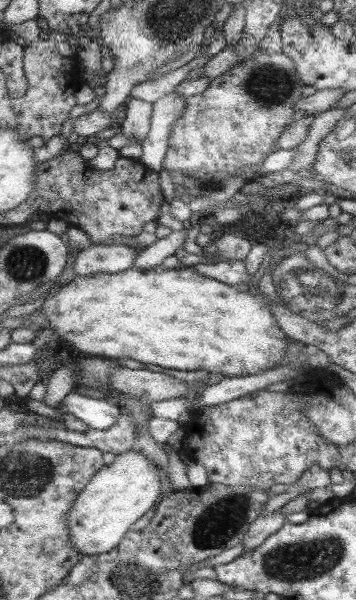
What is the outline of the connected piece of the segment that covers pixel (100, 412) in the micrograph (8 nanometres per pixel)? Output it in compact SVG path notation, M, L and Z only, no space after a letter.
M73 391L59 405L64 413L73 414L91 429L105 430L117 423L123 412L118 402L107 398L94 399Z

